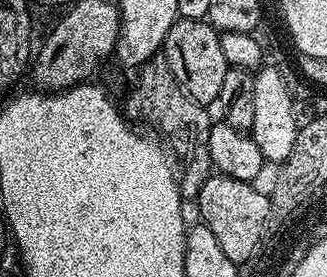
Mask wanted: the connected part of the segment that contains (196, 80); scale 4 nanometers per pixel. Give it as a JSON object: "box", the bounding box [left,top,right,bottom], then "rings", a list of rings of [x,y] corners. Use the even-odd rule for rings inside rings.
{"box":[162,18,229,104],"rings":[[[180,18],[170,28],[162,47],[162,57],[180,82],[180,87],[201,104],[215,103],[219,99],[222,80],[228,71],[229,64],[223,56],[220,37],[216,27],[207,20]]]}

